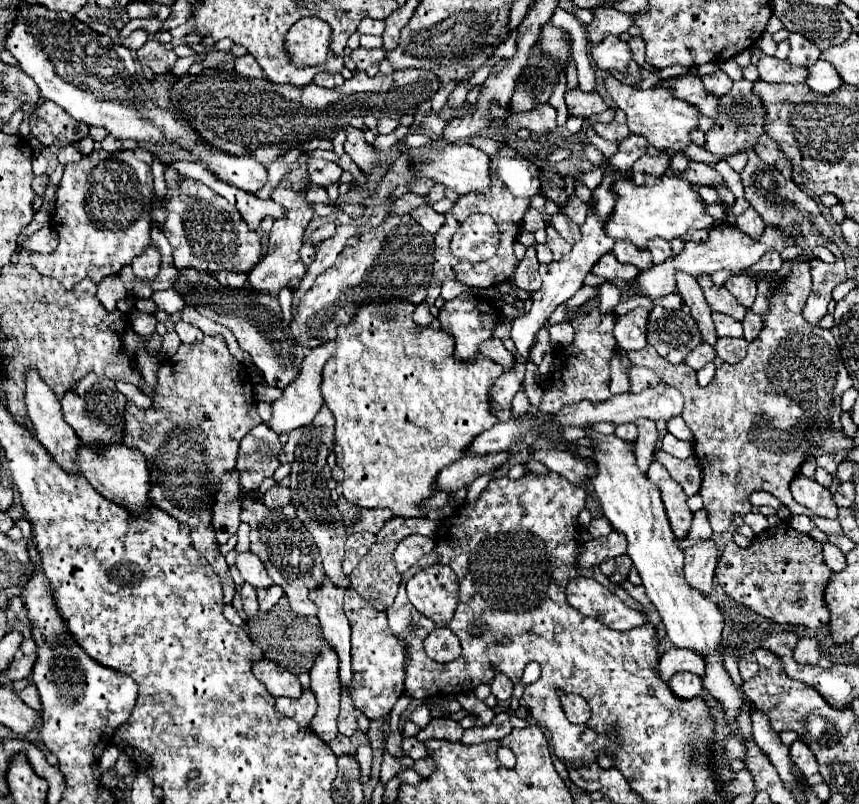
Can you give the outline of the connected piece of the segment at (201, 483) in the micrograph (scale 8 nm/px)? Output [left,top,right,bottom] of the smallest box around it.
[123,336,261,604]

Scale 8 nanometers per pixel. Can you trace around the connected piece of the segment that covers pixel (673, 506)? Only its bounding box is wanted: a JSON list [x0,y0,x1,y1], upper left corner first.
[647,458,693,538]

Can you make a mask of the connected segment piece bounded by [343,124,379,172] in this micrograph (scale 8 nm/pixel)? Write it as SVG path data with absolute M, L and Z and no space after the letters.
M351 124L343 126L347 140L345 140L345 152L351 156L351 160L359 166L361 172L371 172L371 168L377 164L379 152L365 142L365 136L361 130L353 128Z

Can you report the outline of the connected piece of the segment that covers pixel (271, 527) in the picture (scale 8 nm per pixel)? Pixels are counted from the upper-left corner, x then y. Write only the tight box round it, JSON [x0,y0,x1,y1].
[239,494,325,616]

